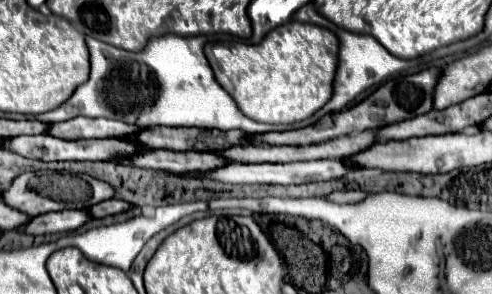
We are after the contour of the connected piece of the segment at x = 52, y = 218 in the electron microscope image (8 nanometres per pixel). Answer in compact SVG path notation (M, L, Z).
M61 210L61 212L47 212L31 218L31 224L23 224L23 228L17 228L25 234L59 234L59 232L71 232L77 230L81 224L89 220L85 210Z

